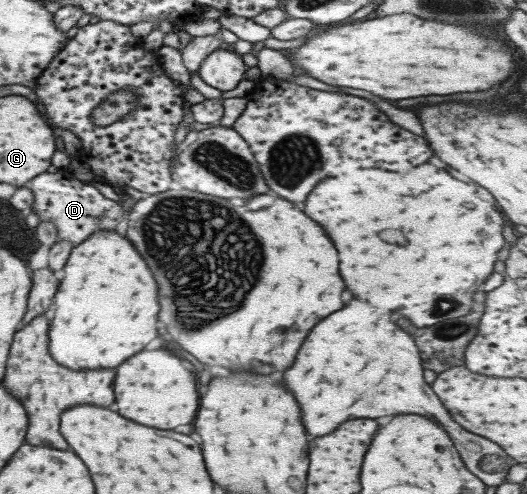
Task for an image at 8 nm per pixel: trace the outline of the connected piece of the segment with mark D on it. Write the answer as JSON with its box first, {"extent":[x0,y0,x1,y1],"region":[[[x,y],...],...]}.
{"extent":[26,167,124,246],"region":[[[64,167],[57,168],[54,173],[43,172],[34,178],[31,178],[26,184],[32,194],[34,200],[29,210],[35,210],[38,214],[39,222],[48,221],[56,227],[57,240],[68,241],[72,246],[79,245],[85,238],[88,238],[96,231],[114,231],[114,227],[122,220],[122,212],[124,211],[120,203],[110,200],[98,193],[98,190],[87,182],[82,182],[73,177]]]}

